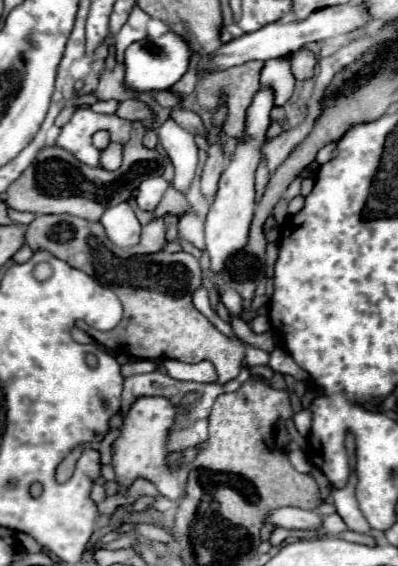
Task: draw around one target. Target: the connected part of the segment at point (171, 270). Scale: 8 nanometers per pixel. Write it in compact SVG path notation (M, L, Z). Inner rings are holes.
M38 215L26 227L26 243L32 251L46 249L54 257L70 263L70 267L84 271L100 285L114 291L122 305L124 317L118 327L98 331L78 321L76 327L86 331L92 339L114 353L126 353L136 359L178 359L182 363L210 361L218 373L218 385L238 377L246 345L236 337L222 335L198 309L192 305L192 293L202 285L202 269L198 259L190 253L150 253L130 255L114 247L100 223L90 223L74 215Z

